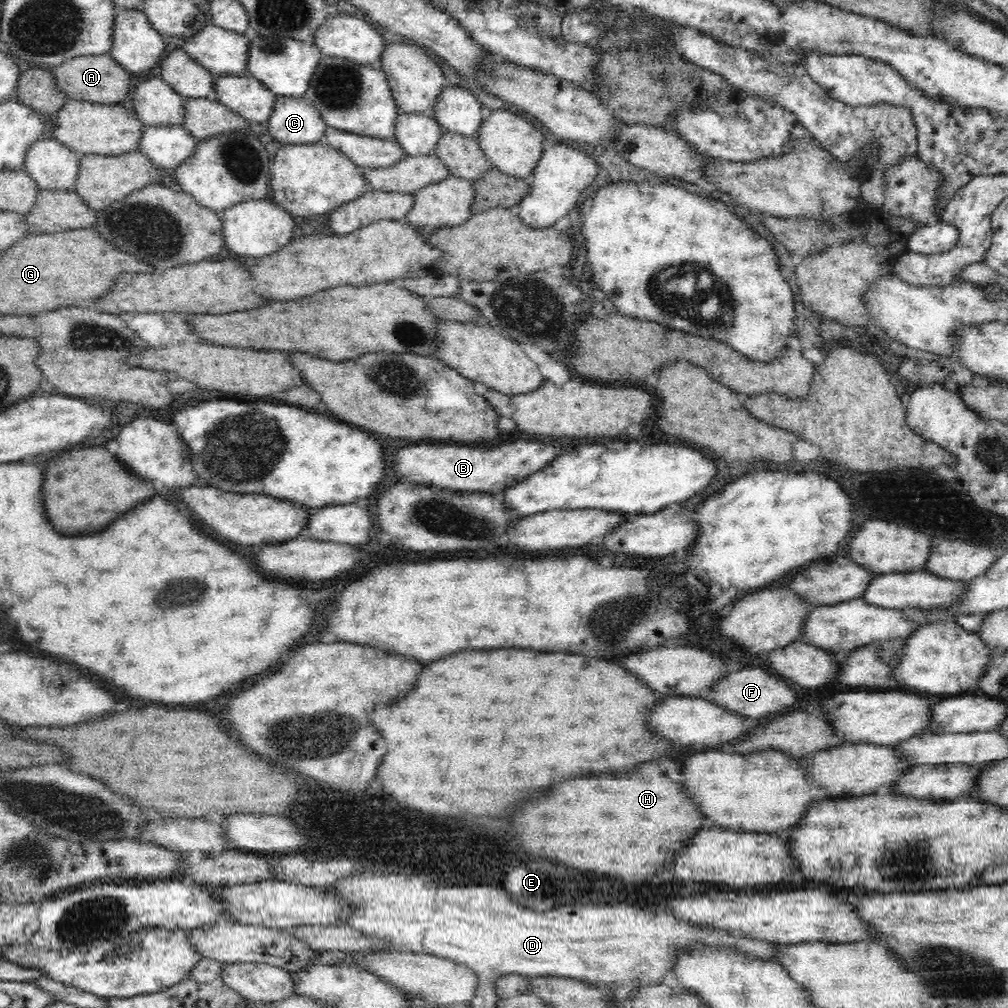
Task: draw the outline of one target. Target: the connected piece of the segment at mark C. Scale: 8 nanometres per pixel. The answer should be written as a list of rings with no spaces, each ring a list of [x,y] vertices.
[[[278,96],[264,126],[280,146],[324,141],[327,127],[319,110],[304,96]]]

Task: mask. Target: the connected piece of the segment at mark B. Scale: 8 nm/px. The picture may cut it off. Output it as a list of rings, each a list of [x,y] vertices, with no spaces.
[[[512,442],[498,448],[458,448],[458,446],[410,446],[400,448],[392,456],[392,470],[398,480],[414,480],[418,484],[430,484],[453,491],[490,492],[498,484],[514,484],[524,481],[532,473],[556,458],[560,446],[540,442]]]

